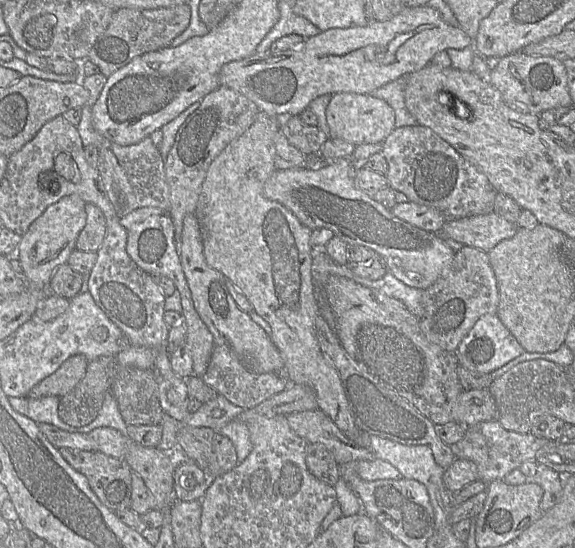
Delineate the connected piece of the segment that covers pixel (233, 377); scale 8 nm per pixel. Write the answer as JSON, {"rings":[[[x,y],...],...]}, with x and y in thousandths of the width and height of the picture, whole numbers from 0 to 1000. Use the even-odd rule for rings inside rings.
{"rings":[[[395,630],[372,631],[360,675],[351,692],[362,704],[374,710],[379,719],[423,746],[443,743],[504,703],[499,688],[478,681],[449,682],[435,677],[424,668],[412,646]]]}

